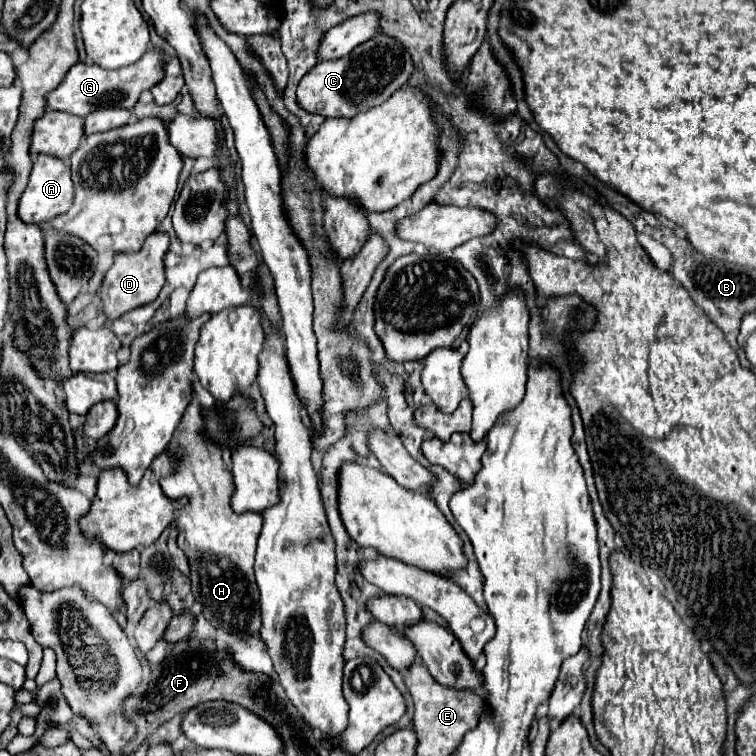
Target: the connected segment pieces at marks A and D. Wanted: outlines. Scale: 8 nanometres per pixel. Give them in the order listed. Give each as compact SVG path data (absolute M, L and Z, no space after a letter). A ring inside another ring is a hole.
M38 154L36 162L32 166L32 172L30 172L28 186L18 204L18 216L24 222L34 222L34 224L50 222L58 214L64 214L70 208L72 200L74 200L74 182L70 178L70 166L64 164L62 160L58 160L56 156Z
M154 232L144 242L142 250L120 252L114 256L114 264L106 272L104 282L102 282L102 290L98 294L104 302L104 312L108 314L110 320L126 314L128 310L134 310L142 304L152 302L158 296L158 292L162 290L162 286L166 282L164 256L168 252L168 246L170 246L170 236L166 232Z

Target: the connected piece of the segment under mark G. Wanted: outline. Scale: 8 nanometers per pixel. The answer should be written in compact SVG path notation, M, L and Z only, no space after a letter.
M148 48L146 54L138 62L118 68L118 70L104 70L98 64L78 62L68 70L68 74L64 76L60 86L48 94L48 108L60 110L66 114L76 114L82 118L88 116L92 110L108 108L108 106L130 110L130 108L134 108L134 104L138 102L138 96L144 90L150 90L154 84L158 84L158 80L162 80L162 76L164 76L162 60L164 60L162 50Z

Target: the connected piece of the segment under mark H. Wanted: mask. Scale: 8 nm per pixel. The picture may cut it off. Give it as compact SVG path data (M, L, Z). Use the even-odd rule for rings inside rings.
M194 396L192 404L186 408L184 418L174 432L174 438L170 440L170 452L180 454L180 462L176 466L176 472L168 478L162 478L162 490L170 500L178 500L186 496L188 508L180 510L178 516L178 546L186 552L188 562L190 562L190 580L192 580L192 592L194 598L202 604L202 614L214 628L222 628L228 634L234 636L250 636L258 634L262 626L262 616L260 616L260 600L258 600L258 586L254 580L254 550L256 550L256 540L262 530L262 516L256 512L244 512L236 514L232 512L232 494L234 494L234 480L232 474L224 468L222 462L222 452L216 444L212 444L204 434L202 434L202 408L198 406L198 400Z

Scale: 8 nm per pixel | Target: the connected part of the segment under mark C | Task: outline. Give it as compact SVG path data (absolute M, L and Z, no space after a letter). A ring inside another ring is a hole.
M376 34L368 42L356 46L348 56L338 60L320 60L298 84L298 104L314 114L326 118L354 116L388 100L400 86L404 86L414 70L412 56L398 40L386 34Z

